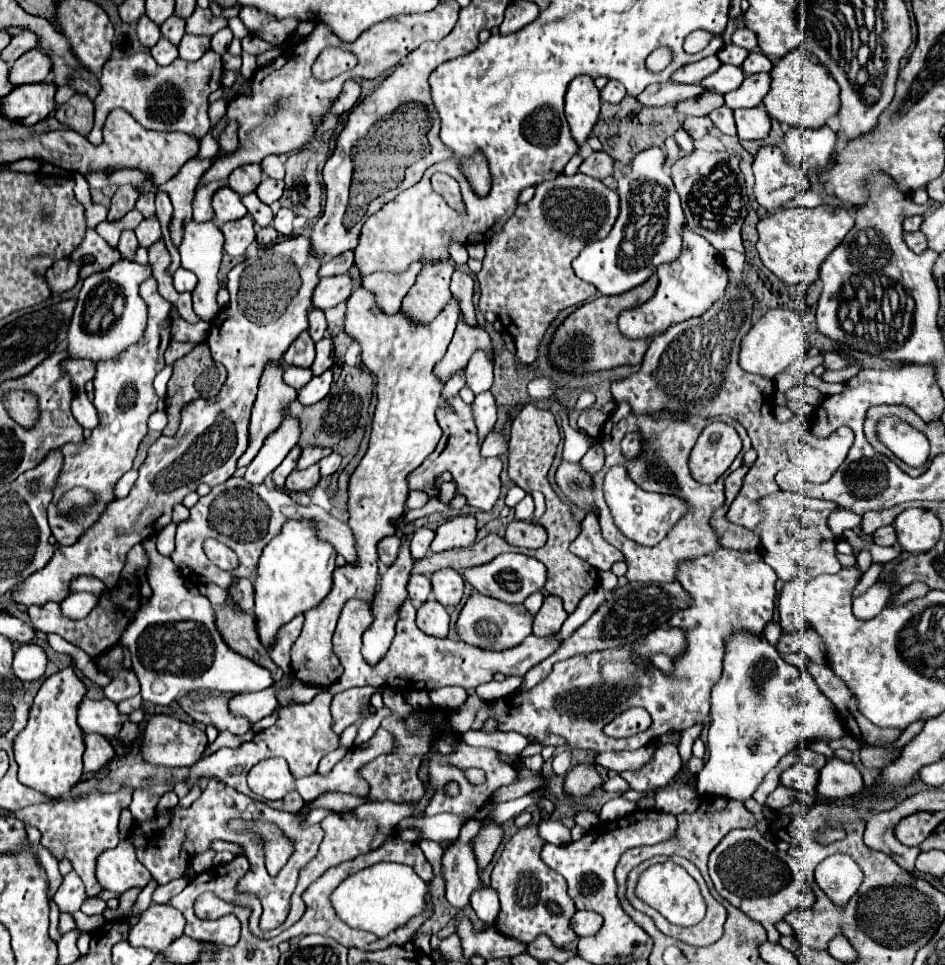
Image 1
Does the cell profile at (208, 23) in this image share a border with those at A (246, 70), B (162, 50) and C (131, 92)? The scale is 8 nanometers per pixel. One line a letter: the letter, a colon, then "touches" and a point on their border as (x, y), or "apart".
A: apart
B: apart
C: touches (199, 34)

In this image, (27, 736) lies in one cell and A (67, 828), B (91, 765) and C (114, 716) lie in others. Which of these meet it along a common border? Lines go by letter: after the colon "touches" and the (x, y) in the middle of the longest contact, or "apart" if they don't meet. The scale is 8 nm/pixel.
A: touches (60, 797)
B: touches (83, 750)
C: touches (77, 716)

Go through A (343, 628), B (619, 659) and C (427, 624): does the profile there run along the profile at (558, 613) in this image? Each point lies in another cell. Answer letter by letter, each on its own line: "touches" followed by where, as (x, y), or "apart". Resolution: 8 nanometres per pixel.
A: touches (542, 636)
B: apart
C: apart

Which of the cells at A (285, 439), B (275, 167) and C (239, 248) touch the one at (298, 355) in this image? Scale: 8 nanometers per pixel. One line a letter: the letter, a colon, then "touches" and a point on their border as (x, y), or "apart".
A: apart
B: apart
C: apart

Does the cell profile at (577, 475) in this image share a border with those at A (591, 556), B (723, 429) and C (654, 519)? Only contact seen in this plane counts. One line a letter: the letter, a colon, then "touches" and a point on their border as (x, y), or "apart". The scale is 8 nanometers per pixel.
A: touches (609, 542)
B: touches (691, 451)
C: touches (644, 490)

